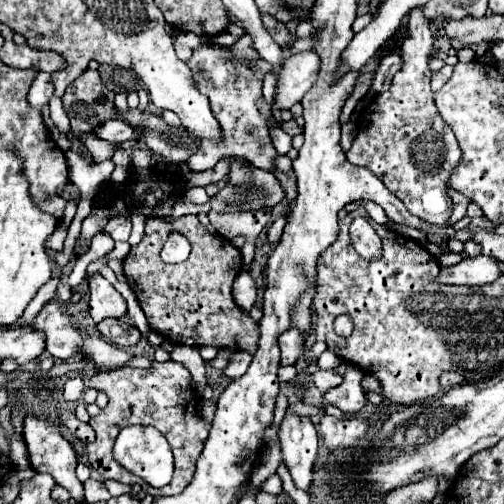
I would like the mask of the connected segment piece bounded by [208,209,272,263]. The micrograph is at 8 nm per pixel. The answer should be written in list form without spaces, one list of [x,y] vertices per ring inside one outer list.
[[[256,209],[248,213],[218,213],[218,211],[208,211],[210,223],[216,227],[220,235],[226,239],[234,235],[244,235],[246,245],[240,249],[244,263],[252,263],[254,259],[254,239],[264,231],[264,227],[270,223],[272,215],[270,209]]]

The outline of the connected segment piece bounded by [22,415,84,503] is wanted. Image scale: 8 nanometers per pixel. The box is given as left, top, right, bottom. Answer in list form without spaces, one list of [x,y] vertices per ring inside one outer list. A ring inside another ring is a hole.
[[[26,415],[24,419],[24,441],[26,441],[26,447],[28,447],[28,457],[30,457],[30,465],[34,471],[40,471],[40,473],[50,473],[56,481],[56,485],[64,487],[74,501],[82,503],[84,501],[84,485],[78,481],[76,477],[76,451],[72,449],[72,445],[60,435],[58,427],[44,421],[44,419],[38,419],[34,415]]]

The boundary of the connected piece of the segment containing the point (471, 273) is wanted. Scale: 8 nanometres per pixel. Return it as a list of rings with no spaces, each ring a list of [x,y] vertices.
[[[478,255],[474,259],[464,257],[454,267],[442,267],[438,283],[446,285],[486,285],[494,283],[502,275],[502,265],[498,259],[488,255]]]

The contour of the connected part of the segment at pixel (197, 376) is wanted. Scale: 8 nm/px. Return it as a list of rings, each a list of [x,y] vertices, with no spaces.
[[[176,345],[172,353],[170,353],[170,358],[178,363],[182,363],[190,371],[194,390],[202,395],[208,382],[206,365],[199,353],[199,348]]]

